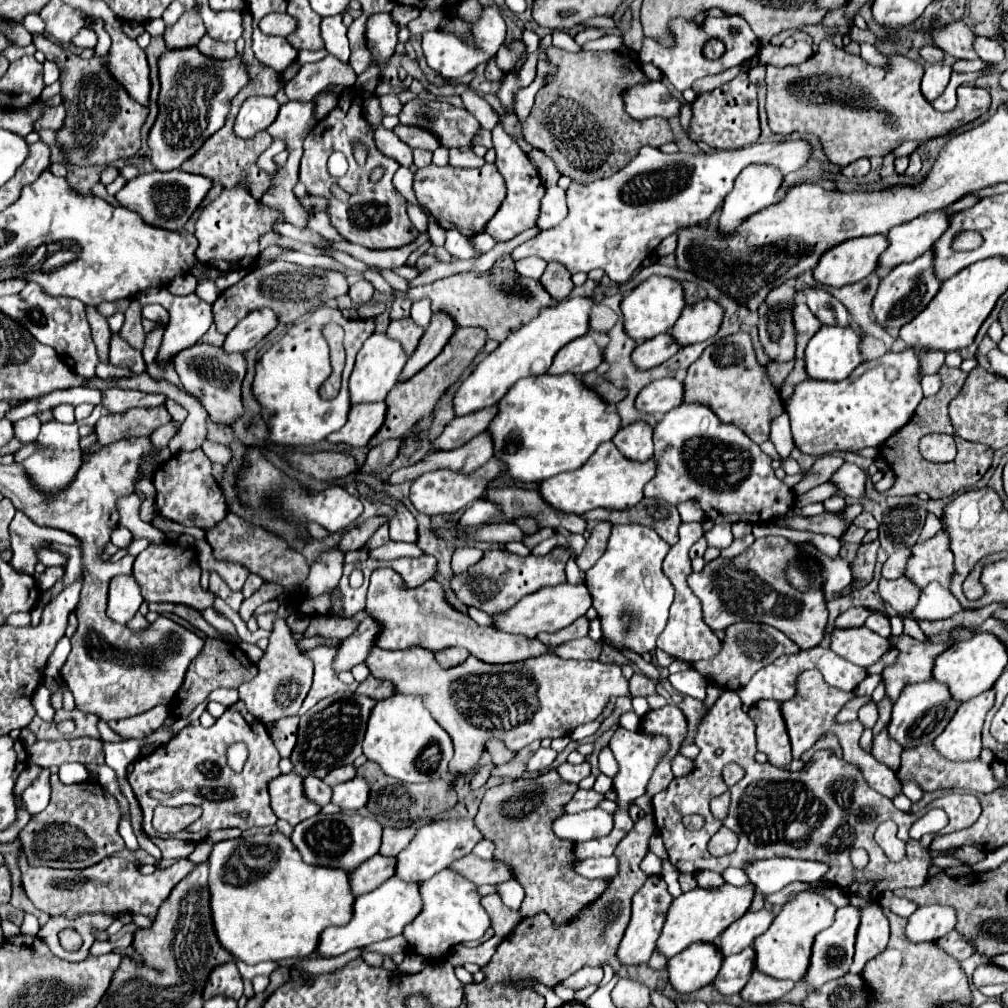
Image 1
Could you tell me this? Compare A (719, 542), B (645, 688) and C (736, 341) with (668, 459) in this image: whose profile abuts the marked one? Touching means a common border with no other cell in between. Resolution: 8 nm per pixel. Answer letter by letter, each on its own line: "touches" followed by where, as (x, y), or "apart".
A: touches (723, 522)
B: apart
C: touches (722, 421)

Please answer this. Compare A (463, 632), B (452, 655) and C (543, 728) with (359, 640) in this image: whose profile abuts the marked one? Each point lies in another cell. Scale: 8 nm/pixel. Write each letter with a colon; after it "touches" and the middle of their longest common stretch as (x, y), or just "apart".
A: touches (378, 626)
B: apart
C: touches (367, 652)

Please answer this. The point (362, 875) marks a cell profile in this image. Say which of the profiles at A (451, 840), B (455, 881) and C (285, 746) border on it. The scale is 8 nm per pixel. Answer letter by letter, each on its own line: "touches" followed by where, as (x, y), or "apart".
A: touches (394, 865)
B: apart
C: apart

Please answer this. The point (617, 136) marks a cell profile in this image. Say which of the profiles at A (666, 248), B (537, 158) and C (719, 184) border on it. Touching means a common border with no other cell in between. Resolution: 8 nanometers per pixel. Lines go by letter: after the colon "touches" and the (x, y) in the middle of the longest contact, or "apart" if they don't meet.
A: apart
B: touches (550, 158)
C: touches (616, 171)

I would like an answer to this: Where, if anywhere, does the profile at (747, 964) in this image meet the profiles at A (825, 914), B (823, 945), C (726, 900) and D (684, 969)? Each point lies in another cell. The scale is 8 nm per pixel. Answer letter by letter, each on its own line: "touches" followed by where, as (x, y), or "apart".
A: touches (754, 958)
B: apart
C: apart
D: touches (718, 971)

